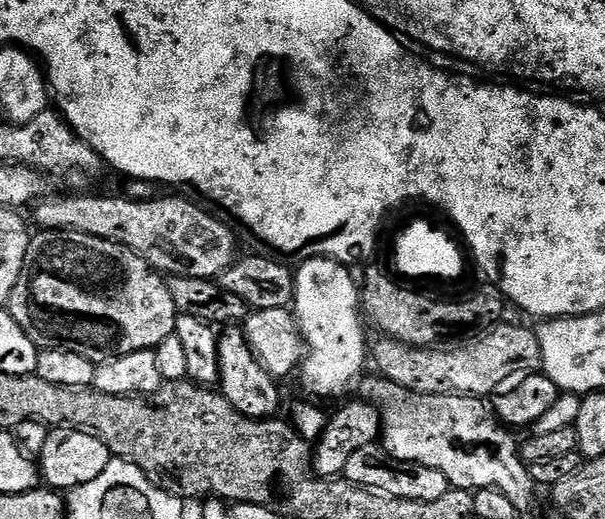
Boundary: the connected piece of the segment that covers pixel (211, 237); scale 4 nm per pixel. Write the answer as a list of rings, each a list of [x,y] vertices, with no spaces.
[[[72,192],[68,198],[50,196],[39,201],[33,207],[35,224],[42,230],[84,232],[88,236],[119,242],[135,250],[149,266],[166,276],[182,274],[186,278],[214,280],[236,261],[239,251],[233,232],[221,222],[221,217],[213,218],[209,209],[189,197],[155,196],[149,200],[135,200],[129,196],[97,198],[86,193],[90,192]]]

